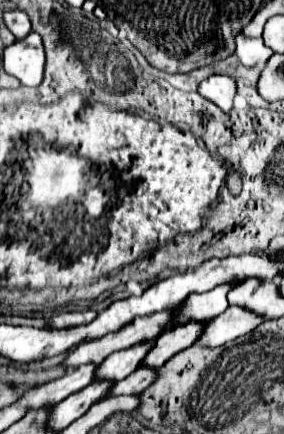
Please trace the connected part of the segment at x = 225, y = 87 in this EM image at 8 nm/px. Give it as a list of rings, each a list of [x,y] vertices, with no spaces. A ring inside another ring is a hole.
[[[211,75],[199,83],[199,95],[207,101],[215,103],[223,111],[229,111],[233,107],[235,97],[235,81],[227,75]]]

